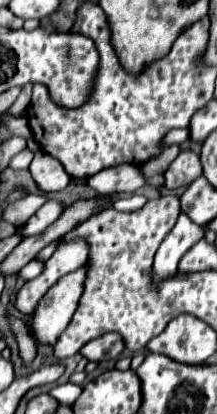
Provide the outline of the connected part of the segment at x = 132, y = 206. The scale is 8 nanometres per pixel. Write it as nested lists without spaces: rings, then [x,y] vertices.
[[[130,195],[130,197],[120,197],[118,201],[114,201],[112,207],[118,209],[118,211],[136,211],[136,209],[140,209],[146,201],[148,201],[148,199],[142,197],[142,195]]]

